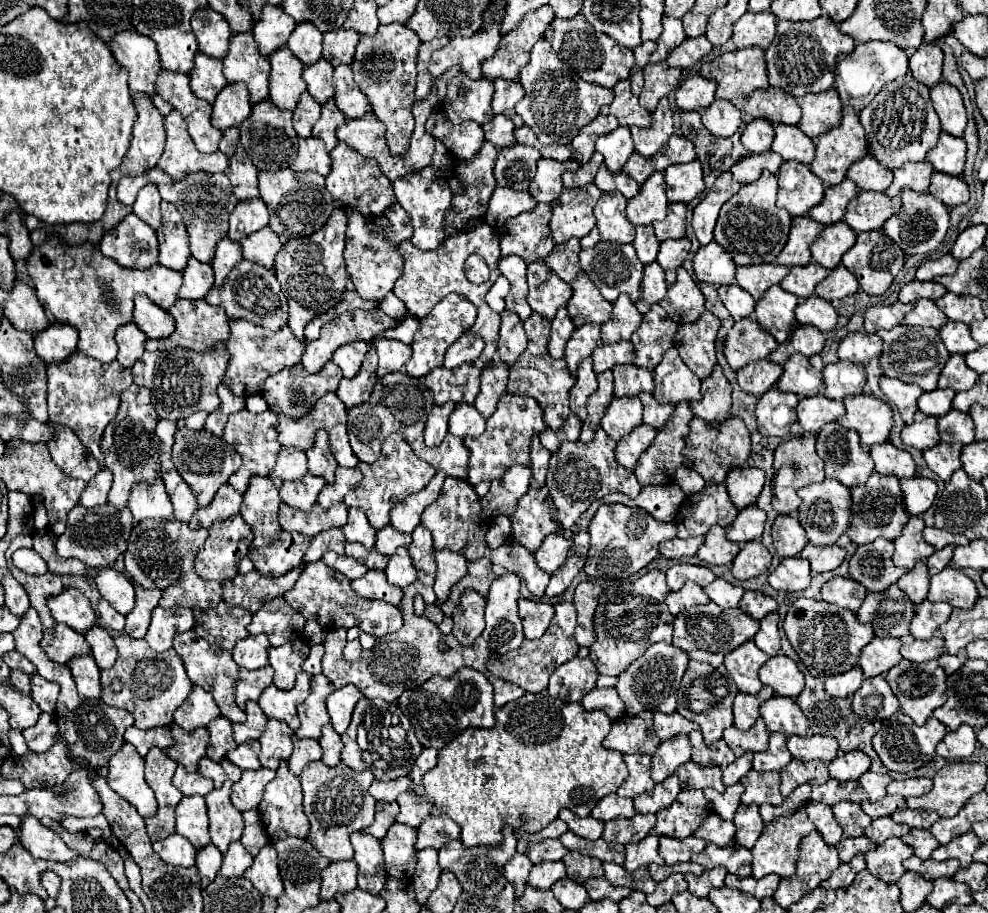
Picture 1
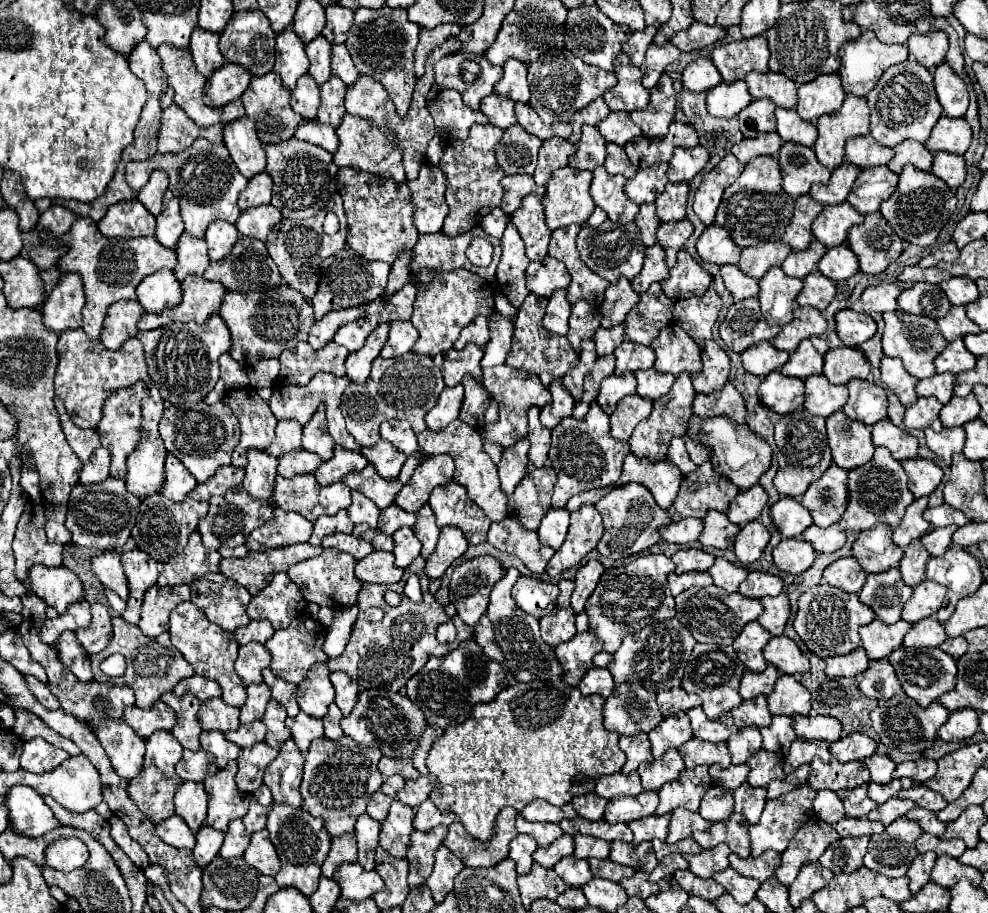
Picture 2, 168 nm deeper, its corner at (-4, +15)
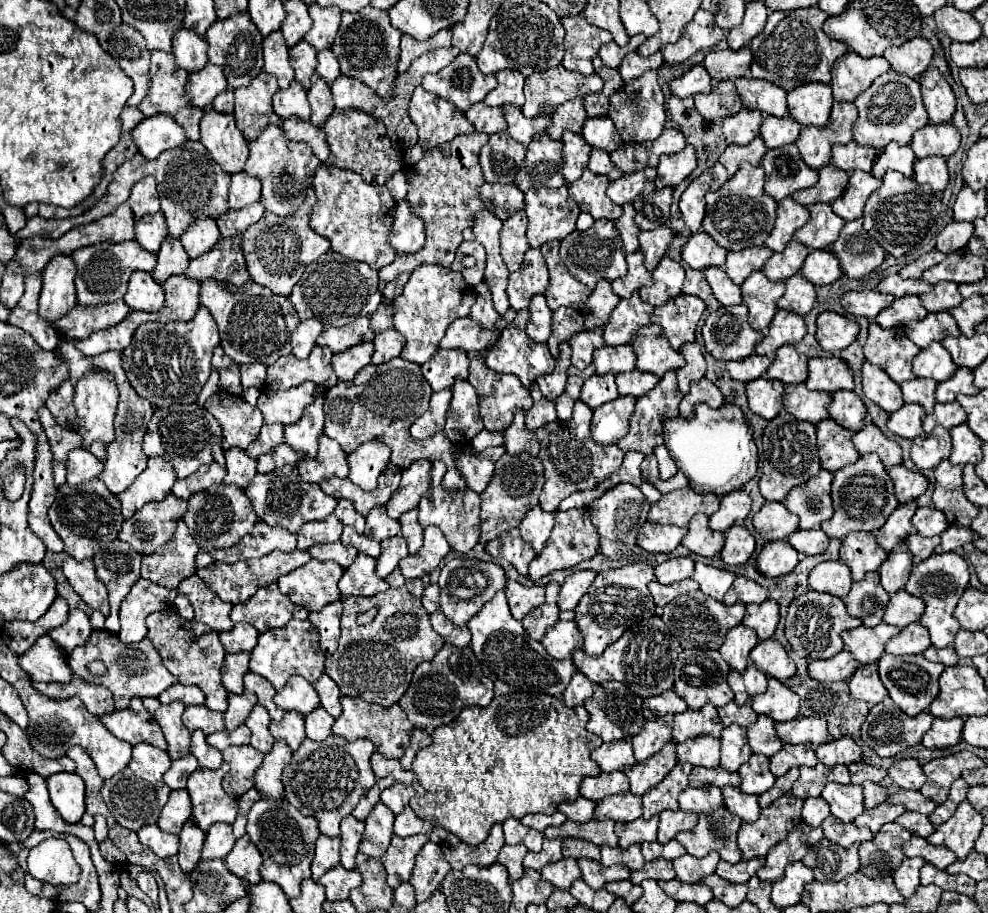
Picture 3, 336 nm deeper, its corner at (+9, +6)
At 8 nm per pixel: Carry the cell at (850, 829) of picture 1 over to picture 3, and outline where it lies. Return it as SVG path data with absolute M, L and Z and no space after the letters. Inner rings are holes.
M829 783L821 797L829 803L831 815L837 817L843 823L853 823L855 817L859 817L865 811L863 805L863 789L861 785L839 785L839 783Z

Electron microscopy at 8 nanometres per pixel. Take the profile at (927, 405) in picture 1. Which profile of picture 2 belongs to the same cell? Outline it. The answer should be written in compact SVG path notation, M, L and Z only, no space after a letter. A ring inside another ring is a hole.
M946 372L946 374L936 374L932 378L920 380L916 386L916 392L918 396L934 396L942 404L948 404L950 398L954 396L952 388L954 388L954 374Z

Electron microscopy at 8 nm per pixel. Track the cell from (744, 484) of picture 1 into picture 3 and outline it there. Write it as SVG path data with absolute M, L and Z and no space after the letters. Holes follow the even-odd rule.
M727 403L721 409L697 405L691 419L665 419L663 435L669 455L685 473L689 485L699 493L713 491L715 495L723 497L731 491L743 489L743 485L757 473L757 447L753 443L753 433L741 409L733 403Z

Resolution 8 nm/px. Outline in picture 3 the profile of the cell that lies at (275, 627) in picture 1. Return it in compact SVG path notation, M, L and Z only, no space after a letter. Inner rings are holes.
M271 583L263 589L259 589L249 601L237 603L231 611L233 623L249 623L259 633L265 633L269 629L287 625L293 617L295 603L289 601L283 593L279 593L277 583Z

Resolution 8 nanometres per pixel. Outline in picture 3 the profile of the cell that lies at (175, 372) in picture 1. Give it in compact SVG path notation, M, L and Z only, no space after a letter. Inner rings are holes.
M199 307L197 315L187 323L147 323L141 325L131 345L123 351L123 369L129 383L139 393L139 397L151 401L153 407L169 407L175 403L195 403L199 391L209 379L211 373L211 355L219 345L217 325L207 313Z

